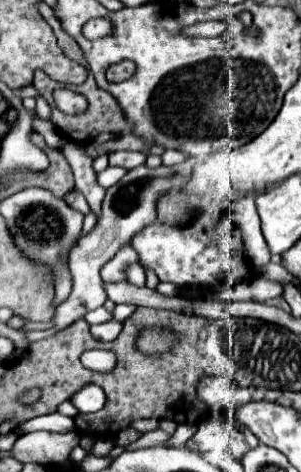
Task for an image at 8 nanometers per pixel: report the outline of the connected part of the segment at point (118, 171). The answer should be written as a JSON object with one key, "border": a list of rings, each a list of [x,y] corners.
{"border":[[[109,165],[105,171],[97,173],[97,183],[99,183],[103,189],[109,189],[109,187],[115,185],[125,173],[127,173],[127,169],[123,169],[123,167],[111,167],[111,165]]]}

